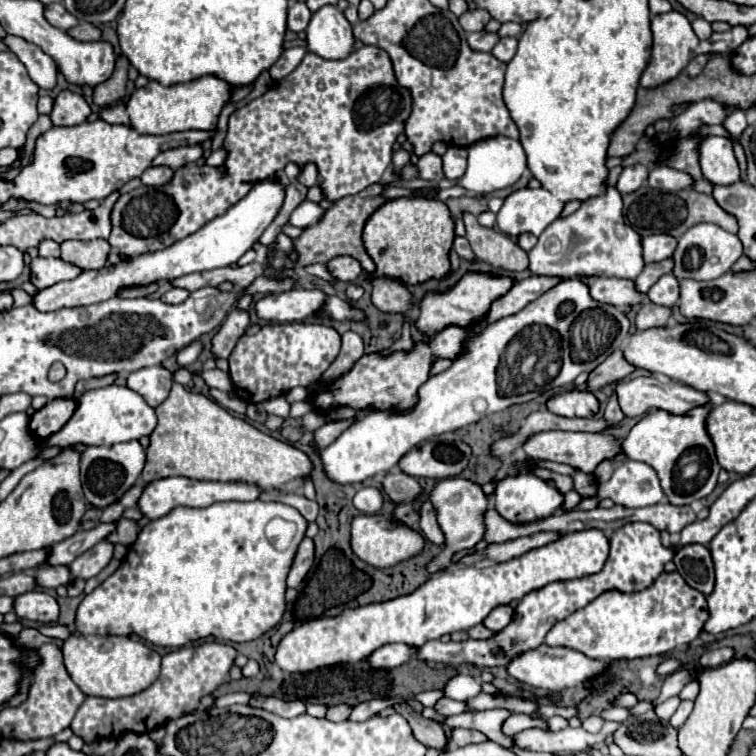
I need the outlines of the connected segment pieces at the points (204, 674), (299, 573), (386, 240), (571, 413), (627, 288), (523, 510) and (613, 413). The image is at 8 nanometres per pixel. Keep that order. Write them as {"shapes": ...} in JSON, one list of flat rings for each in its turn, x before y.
{"shapes":[[[207,641,197,645,181,647,173,653,167,653,161,663,161,675,159,679,145,691,133,695,133,697,121,697,121,699,101,699,101,697,87,697,79,711,73,717,71,729,75,735,83,737,85,743,97,741,97,739,117,739,125,731,135,733,149,733,151,729,157,729,171,719,177,719,193,709,199,707,199,699,203,695,209,695,215,687,223,683,227,677,231,665,235,659,235,649,227,643,219,641]],[[305,537,297,549,291,571,287,575,287,587,299,587,313,565,313,539]],[[401,197,379,207,367,221,363,243,375,261,379,277,389,277,405,285,419,285,429,279,445,279,451,273,449,251,453,249,455,225,447,205,439,199]],[[565,391,547,401,547,409,561,417,593,417,599,411,599,401,589,391]],[[595,277,591,281,591,297,609,303,615,307,635,307,641,305,647,295,637,291,635,283,629,279,615,279,615,277]],[[525,473,525,475,517,475,517,477,505,477,497,489,495,489,495,509,497,513,507,519,509,523,533,523,533,521,541,521,541,519,547,519,551,517,557,509,563,507,563,493,549,485,547,481,531,475,531,473]],[[611,395,609,397,609,403,605,407,605,419,611,421,611,423,619,423,619,421,625,419,625,415,623,415,619,403,617,403,617,395]]]}

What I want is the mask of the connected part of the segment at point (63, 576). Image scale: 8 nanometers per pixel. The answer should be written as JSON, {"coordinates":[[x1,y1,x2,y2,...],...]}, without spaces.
{"coordinates":[[45,565,37,571,37,585,39,587,59,587,59,585,69,585,71,583,71,571,65,565,53,567,53,565]]}

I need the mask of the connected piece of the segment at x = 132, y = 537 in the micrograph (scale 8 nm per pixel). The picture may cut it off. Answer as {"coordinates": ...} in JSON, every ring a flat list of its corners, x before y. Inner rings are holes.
{"coordinates":[[121,517,119,523,117,523,117,531,113,531,107,539,113,541,113,543,121,543,125,547,131,547,137,541,139,533,141,533,141,527,137,525,137,521]]}

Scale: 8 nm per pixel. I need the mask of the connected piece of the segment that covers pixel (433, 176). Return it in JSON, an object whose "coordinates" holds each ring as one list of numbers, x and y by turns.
{"coordinates":[[427,153,423,157,419,157,417,163,419,169,419,177,427,179,427,181,435,181,439,183,443,179,443,169,441,169,441,157,435,153]]}

